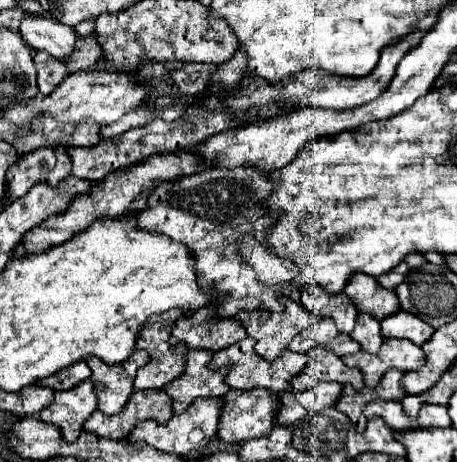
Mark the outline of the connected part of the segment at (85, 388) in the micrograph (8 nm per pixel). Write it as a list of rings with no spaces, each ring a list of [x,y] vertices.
[[[88,379],[68,391],[58,391],[54,403],[48,409],[40,411],[40,419],[58,425],[64,439],[72,443],[80,437],[84,429],[84,421],[96,411],[96,405],[98,401],[96,401],[94,385],[92,379]]]

